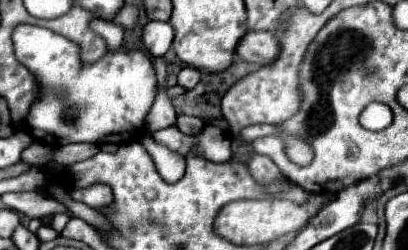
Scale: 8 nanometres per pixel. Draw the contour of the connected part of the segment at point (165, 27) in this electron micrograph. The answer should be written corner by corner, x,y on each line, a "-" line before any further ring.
146,22
142,28
142,42
152,56
164,56
172,44
174,30
170,22

